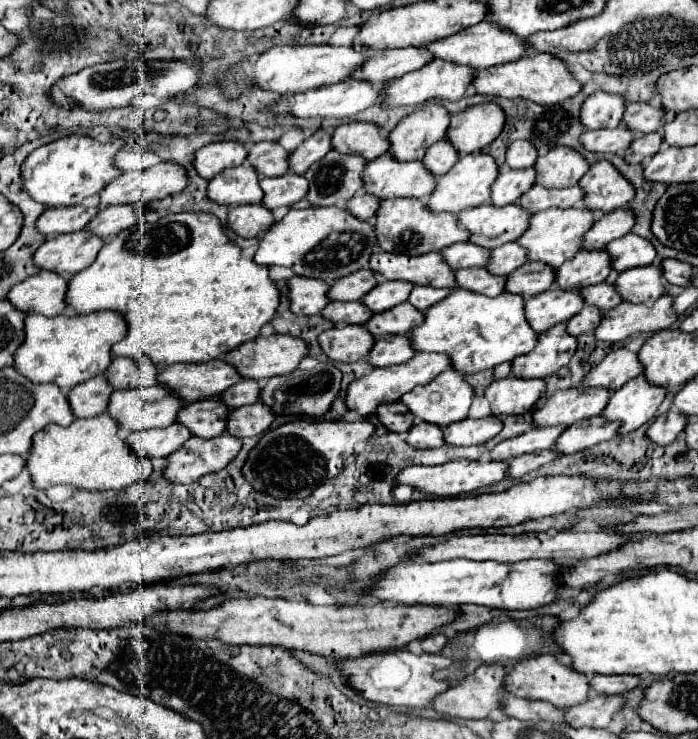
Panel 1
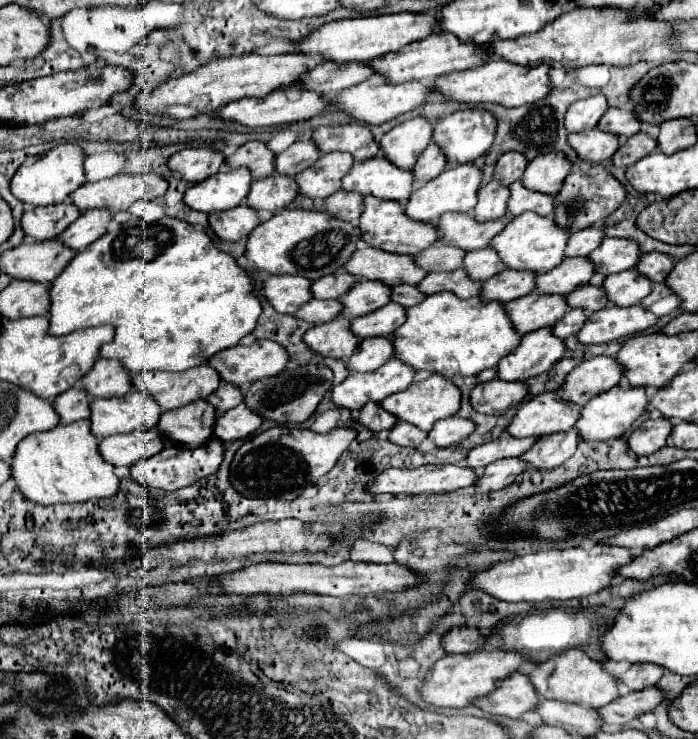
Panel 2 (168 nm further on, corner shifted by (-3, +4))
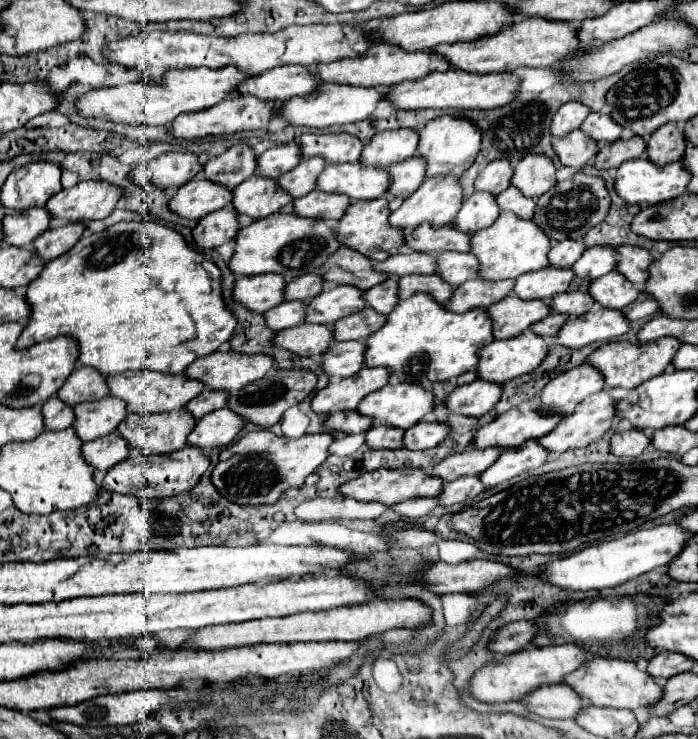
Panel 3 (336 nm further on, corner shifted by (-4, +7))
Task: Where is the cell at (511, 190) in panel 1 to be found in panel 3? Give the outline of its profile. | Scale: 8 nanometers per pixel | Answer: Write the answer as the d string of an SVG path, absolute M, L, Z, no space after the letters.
M474 191L468 199L464 199L464 205L454 225L466 233L476 233L492 225L498 219L498 215L500 207L496 203L496 197L488 191Z

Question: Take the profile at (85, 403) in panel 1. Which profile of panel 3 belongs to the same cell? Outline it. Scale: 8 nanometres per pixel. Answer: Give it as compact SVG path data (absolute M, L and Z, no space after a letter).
M52 397L42 405L42 415L44 415L44 425L54 431L72 427L72 423L76 421L74 407L60 401L58 397Z

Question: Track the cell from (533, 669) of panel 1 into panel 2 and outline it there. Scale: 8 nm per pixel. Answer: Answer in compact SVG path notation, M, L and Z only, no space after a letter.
M567 650L559 656L553 656L547 662L537 664L531 674L529 674L535 690L549 700L563 700L563 702L573 702L573 704L581 704L587 708L601 708L607 706L609 702L613 702L615 698L619 698L619 680L603 670L601 662L591 660L585 652L581 650Z

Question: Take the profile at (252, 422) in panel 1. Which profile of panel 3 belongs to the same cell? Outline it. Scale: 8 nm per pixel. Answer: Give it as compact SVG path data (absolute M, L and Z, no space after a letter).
M230 407L216 409L196 421L196 427L188 435L188 443L204 451L210 451L212 447L220 445L226 447L232 443L232 439L236 439L244 423L246 421L238 413L230 411Z

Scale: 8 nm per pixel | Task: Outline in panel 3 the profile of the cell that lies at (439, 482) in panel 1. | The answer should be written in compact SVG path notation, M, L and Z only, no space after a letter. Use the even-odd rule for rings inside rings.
M414 467L412 469L376 469L376 471L360 475L358 479L344 483L340 487L340 493L346 497L352 497L356 501L380 501L386 505L394 505L394 503L400 503L400 501L406 501L412 497L436 497L444 489L444 485L446 485L444 479L440 479L432 473L426 473L420 467L416 467L416 469ZM418 485L420 485L420 489L418 489ZM434 485L436 485L436 489L434 489Z

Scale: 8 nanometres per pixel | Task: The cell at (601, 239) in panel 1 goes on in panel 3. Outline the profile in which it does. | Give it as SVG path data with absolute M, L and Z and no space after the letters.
M576 239L560 241L550 251L550 265L552 267L572 267L572 263L576 263L580 259L584 249L586 247L582 241L576 241Z

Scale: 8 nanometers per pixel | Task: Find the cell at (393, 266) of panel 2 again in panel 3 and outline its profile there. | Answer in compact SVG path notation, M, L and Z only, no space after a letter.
M342 245L340 251L336 251L336 255L332 255L332 259L328 259L320 271L328 283L356 285L360 289L370 289L390 277L388 273L376 271L374 263L366 255L360 255L346 245Z

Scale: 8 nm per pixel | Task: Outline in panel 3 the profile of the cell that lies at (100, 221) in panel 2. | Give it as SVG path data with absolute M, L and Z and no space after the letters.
M68 223L58 229L48 229L34 241L34 251L42 259L56 259L64 255L64 251L72 249L74 243L82 237L86 225L84 223Z

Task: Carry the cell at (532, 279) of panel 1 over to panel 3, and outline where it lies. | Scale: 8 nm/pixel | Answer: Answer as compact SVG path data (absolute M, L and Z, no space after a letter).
M476 277L476 279L470 279L468 283L456 287L456 291L454 291L452 299L446 303L446 307L456 313L464 313L474 307L490 307L492 303L510 295L512 289L514 289L512 279L488 281L488 279Z

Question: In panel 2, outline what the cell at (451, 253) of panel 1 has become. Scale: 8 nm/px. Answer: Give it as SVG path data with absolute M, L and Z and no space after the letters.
M433 244L427 250L419 252L413 260L419 264L425 272L451 272L463 266L463 250L457 250L453 246L443 246L443 244Z

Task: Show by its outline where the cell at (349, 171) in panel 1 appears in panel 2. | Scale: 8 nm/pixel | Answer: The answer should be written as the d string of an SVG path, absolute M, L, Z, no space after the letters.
M343 152L323 154L311 168L295 176L299 194L303 192L303 196L307 198L325 200L327 196L331 196L341 188L341 178L349 172L351 164L353 164L351 154L343 154Z

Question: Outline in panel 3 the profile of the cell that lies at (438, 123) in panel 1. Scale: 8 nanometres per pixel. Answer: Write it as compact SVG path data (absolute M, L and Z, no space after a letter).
M394 129L382 131L372 137L372 141L364 147L360 161L364 165L382 167L406 161L416 155L418 149L418 131L416 129Z

